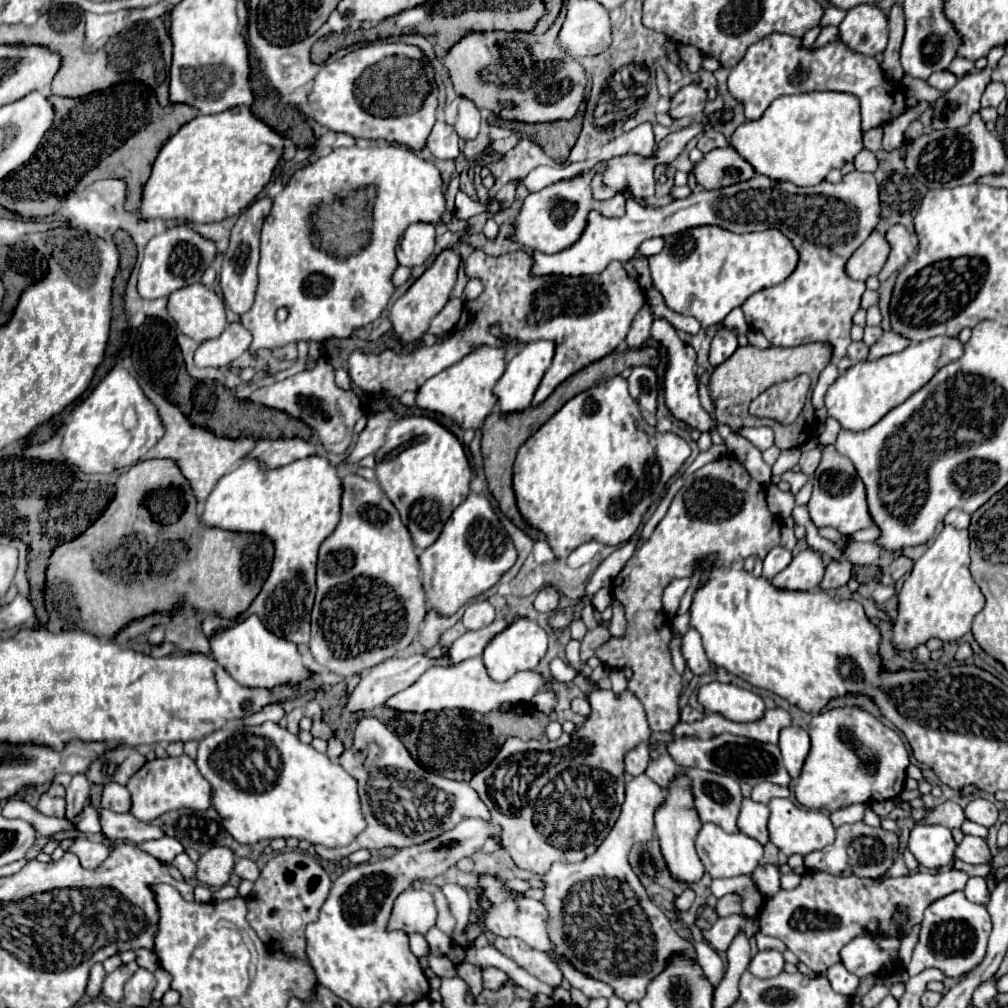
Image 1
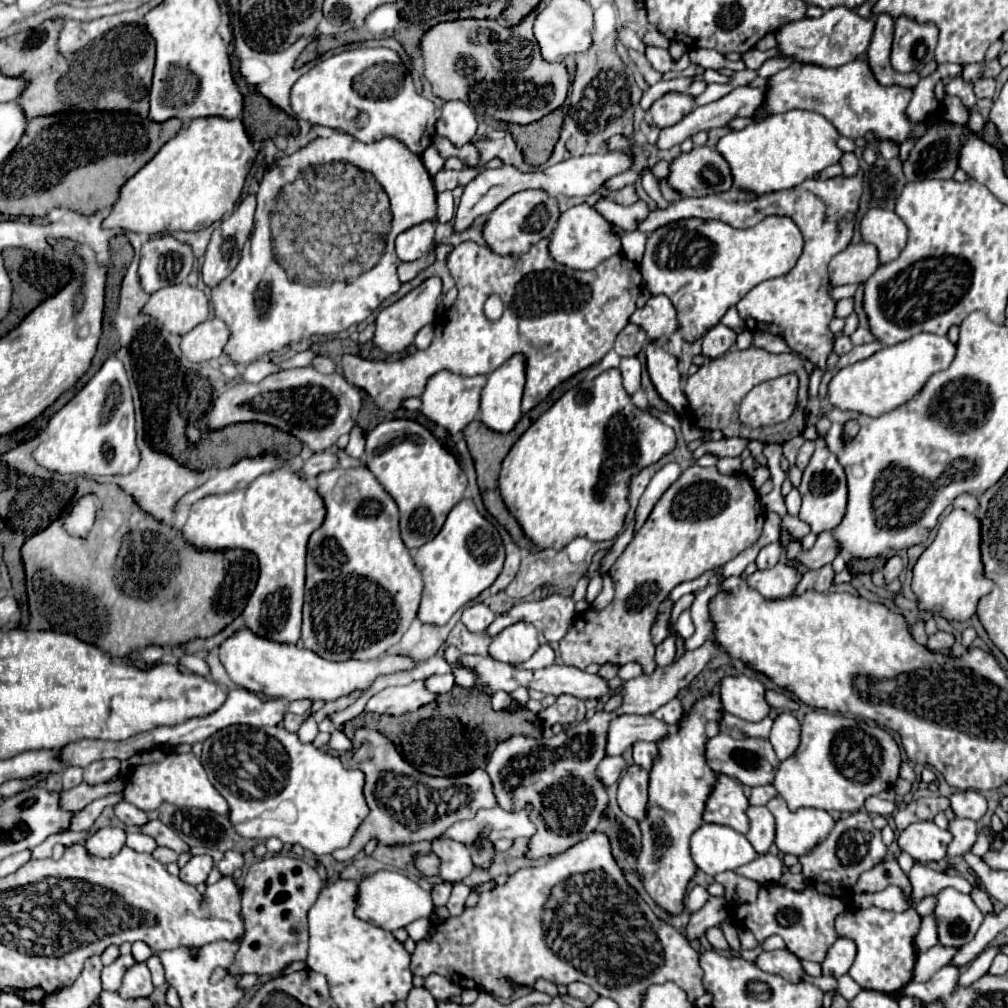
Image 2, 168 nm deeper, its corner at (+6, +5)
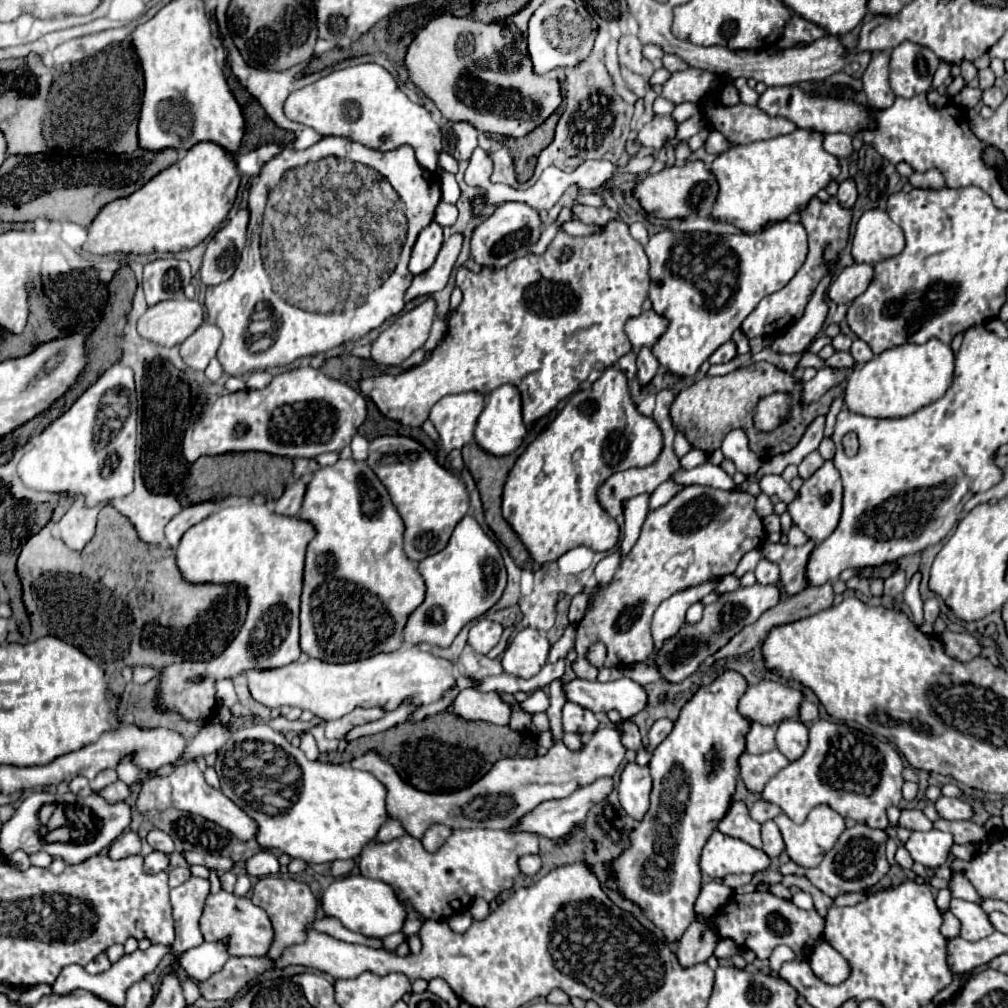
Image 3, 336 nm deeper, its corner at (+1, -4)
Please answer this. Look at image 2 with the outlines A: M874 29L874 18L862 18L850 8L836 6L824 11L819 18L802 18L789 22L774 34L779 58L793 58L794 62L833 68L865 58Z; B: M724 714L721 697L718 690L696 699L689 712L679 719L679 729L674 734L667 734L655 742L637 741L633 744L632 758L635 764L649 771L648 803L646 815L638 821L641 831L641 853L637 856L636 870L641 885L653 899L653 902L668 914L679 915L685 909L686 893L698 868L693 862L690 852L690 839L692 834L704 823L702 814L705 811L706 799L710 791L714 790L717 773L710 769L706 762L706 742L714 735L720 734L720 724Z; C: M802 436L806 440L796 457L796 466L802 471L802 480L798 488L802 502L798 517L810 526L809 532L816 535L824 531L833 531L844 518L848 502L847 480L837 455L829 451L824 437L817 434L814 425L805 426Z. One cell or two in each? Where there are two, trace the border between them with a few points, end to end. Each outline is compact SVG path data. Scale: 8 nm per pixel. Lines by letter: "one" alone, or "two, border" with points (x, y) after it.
A: one
B: two, border (656, 743), (657, 755), (649, 771)
C: two, border (806, 439), (811, 439), (815, 446), (807, 465), (802, 471)

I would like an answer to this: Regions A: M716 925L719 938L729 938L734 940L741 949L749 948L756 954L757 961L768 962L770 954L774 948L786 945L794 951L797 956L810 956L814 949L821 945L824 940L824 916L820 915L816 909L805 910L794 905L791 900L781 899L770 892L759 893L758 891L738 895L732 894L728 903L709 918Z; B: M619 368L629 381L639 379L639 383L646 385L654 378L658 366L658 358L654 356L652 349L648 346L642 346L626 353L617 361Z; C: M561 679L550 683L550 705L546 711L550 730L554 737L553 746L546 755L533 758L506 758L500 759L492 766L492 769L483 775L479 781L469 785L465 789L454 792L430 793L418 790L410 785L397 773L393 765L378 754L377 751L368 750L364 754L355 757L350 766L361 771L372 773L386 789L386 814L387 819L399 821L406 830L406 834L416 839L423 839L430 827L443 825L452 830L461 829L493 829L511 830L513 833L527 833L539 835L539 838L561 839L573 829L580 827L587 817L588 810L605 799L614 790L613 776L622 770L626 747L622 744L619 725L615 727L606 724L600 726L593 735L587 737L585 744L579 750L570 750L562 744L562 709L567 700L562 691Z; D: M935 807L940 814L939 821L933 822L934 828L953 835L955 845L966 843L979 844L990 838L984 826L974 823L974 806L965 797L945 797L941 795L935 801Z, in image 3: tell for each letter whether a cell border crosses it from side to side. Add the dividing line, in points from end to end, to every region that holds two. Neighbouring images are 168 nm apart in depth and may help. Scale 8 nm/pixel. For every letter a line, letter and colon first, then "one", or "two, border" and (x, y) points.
A: one
B: two, border (634, 349), (635, 363), (637, 376)
C: two, border (612, 777), (600, 776), (566, 796), (540, 802), (511, 829)
D: two, border (941, 818), (957, 820), (972, 820)

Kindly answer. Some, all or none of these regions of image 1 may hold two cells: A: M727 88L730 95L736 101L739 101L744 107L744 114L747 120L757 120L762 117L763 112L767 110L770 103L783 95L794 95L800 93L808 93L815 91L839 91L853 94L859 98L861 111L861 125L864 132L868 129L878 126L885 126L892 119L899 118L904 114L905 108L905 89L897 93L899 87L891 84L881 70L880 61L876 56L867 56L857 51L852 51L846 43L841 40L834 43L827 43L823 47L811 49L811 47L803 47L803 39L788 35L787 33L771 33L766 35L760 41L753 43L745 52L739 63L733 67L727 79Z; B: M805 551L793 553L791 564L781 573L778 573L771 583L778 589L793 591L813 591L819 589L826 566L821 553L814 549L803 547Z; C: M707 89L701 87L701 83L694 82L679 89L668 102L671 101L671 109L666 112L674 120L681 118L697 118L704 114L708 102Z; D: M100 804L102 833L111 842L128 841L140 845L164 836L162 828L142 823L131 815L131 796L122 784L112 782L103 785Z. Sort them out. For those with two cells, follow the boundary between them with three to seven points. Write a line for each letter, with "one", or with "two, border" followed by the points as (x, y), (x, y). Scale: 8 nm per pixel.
A: one
B: one
C: one
D: two, border (102, 808), (119, 813), (129, 812)

